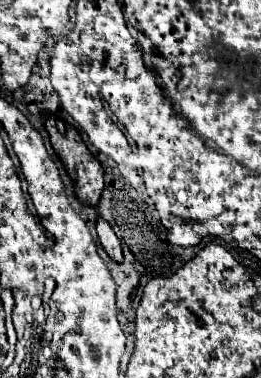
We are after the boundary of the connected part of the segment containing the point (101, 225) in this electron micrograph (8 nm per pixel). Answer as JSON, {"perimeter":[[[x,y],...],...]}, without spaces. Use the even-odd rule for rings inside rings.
{"perimeter":[[[97,217],[97,235],[99,235],[99,241],[101,241],[101,245],[105,247],[105,251],[107,251],[115,261],[121,261],[121,259],[123,259],[123,253],[121,253],[119,239],[117,239],[113,227],[111,227],[103,217]]]}

